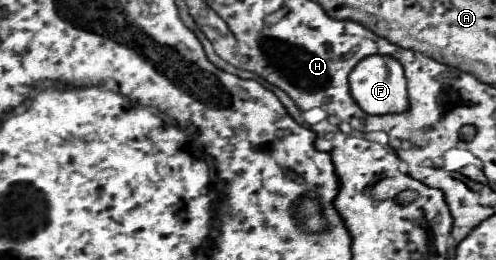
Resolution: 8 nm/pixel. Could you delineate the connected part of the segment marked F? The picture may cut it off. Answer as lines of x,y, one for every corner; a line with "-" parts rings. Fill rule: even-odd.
372,54
372,56
362,58
350,72
348,82
350,82
350,92
354,90
352,96
356,104
368,114
394,114
394,112
404,112
408,108
404,68
392,56

